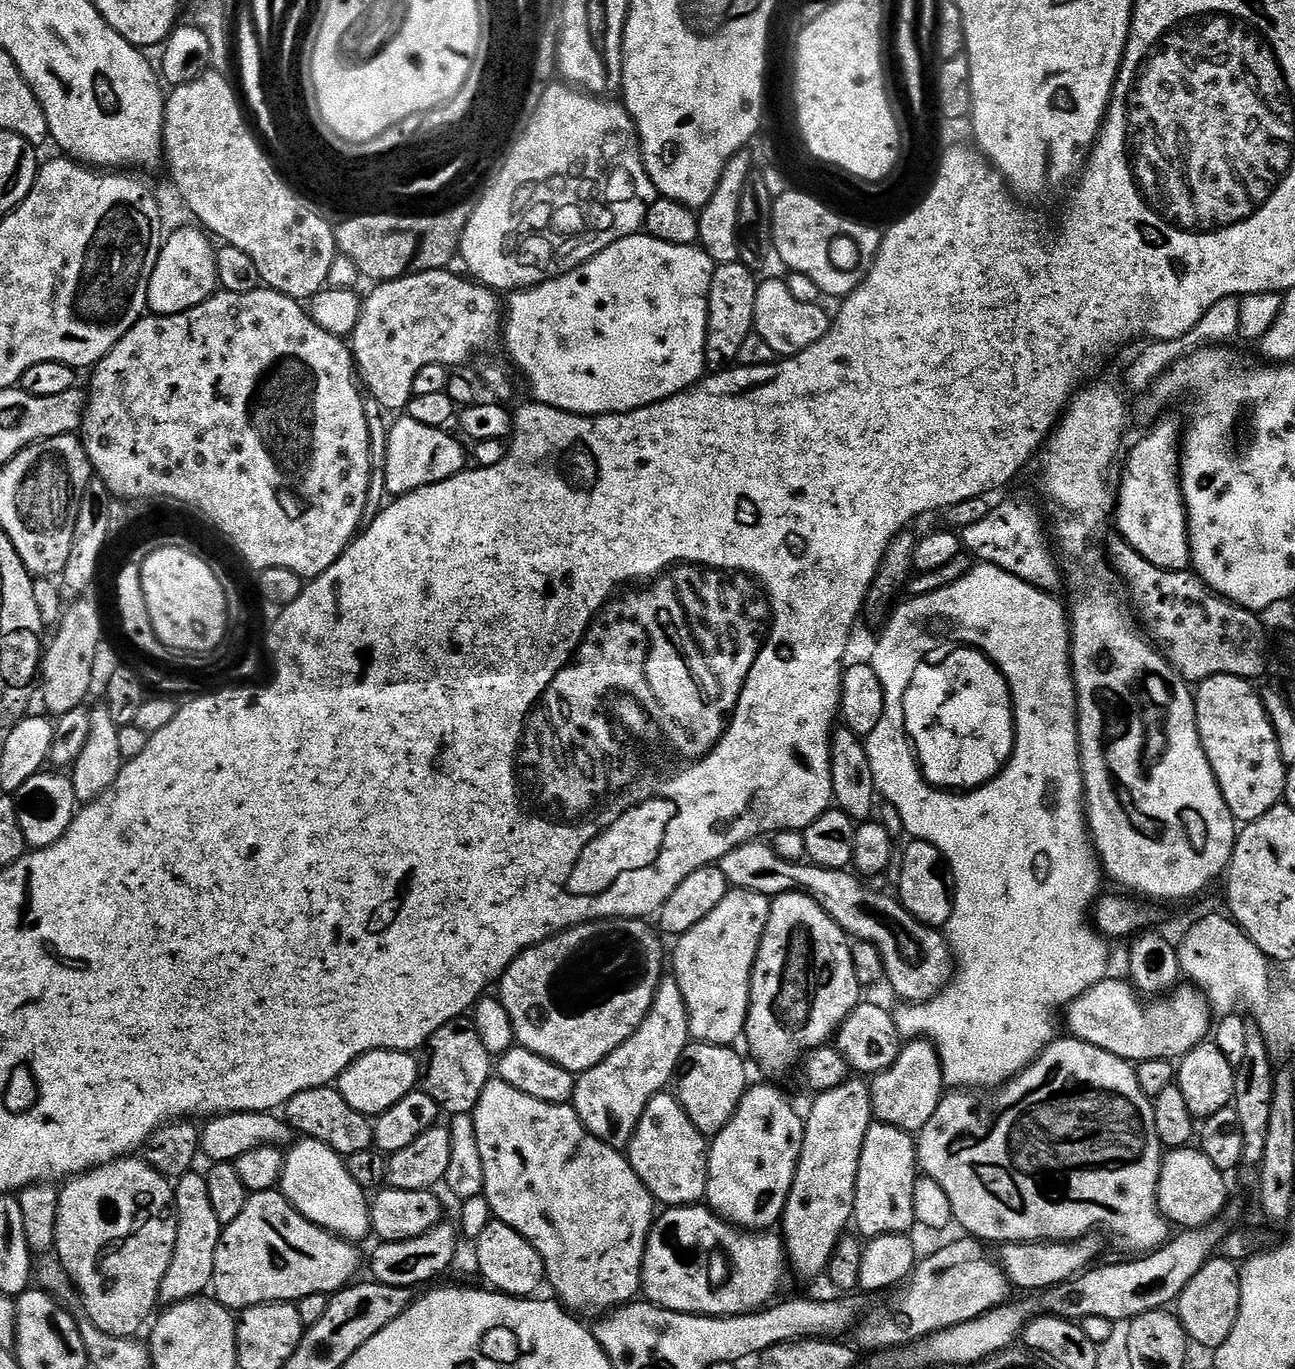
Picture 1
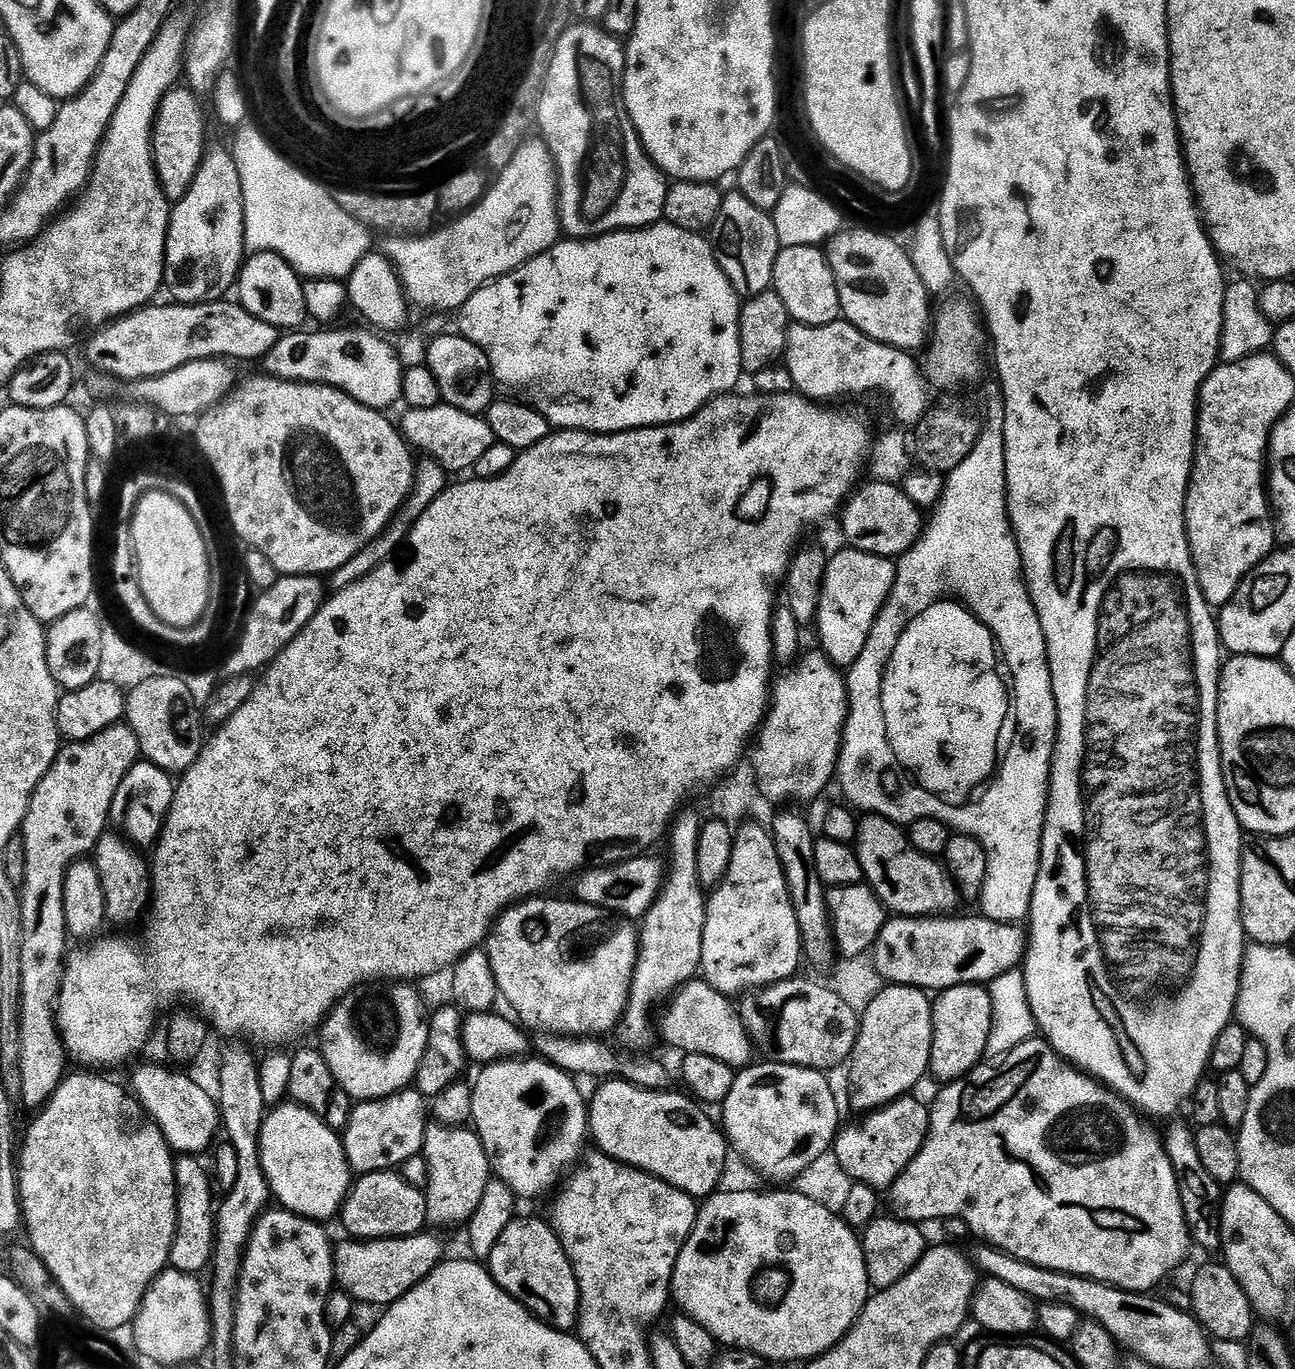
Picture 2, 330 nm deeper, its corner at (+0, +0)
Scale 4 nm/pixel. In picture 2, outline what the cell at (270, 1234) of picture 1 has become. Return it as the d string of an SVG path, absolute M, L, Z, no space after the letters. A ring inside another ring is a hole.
M425 1230L414 1236L399 1236L397 1240L358 1240L355 1238L344 1238L334 1248L334 1259L336 1261L335 1283L343 1291L351 1294L353 1301L361 1304L379 1304L387 1306L395 1304L405 1296L414 1286L418 1286L425 1280L437 1264L445 1259L444 1248L436 1236L431 1236L431 1231Z

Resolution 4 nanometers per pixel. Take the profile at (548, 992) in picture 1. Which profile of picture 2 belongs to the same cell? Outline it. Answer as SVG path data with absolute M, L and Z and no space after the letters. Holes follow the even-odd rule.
M525 898L515 904L512 905L511 908L504 909L503 912L500 913L487 941L486 941L486 951L488 957L490 958L490 966L494 970L494 978L498 982L498 986L500 987L500 995L506 1001L508 999L509 1004L512 1006L513 1010L518 1012L521 1016L519 1019L521 1021L526 1020L532 1026L538 1026L537 1029L550 1031L550 1032L558 1032L561 1034L569 1034L572 1036L587 1036L589 1037L591 1034L604 1034L600 1032L608 1032L611 1030L615 1024L619 1025L621 1021L623 1021L624 1013L628 1010L628 995L632 992L632 975L636 973L636 961L638 959L638 928L635 923L631 919L627 919L621 915L617 915L612 911L608 911L605 908L600 908L597 905L583 904L580 900L576 898L569 898L570 900L540 900L544 898Z

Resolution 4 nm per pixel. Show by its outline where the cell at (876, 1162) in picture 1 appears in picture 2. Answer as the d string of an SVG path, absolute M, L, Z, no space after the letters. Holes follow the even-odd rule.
M901 1098L884 1108L859 1117L857 1124L845 1123L836 1134L834 1153L842 1169L858 1184L869 1184L877 1190L891 1189L893 1182L910 1166L928 1137L930 1108L913 1098Z

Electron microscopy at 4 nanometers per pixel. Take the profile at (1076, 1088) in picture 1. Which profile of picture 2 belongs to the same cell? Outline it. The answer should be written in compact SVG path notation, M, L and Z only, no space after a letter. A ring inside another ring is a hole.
M1033 1038L1022 1042L1022 1046L1018 1046L1011 1054L1005 1056L1003 1060L999 1062L984 1062L979 1066L972 1069L964 1075L961 1080L953 1080L945 1083L944 1088L936 1096L936 1101L931 1101L930 1115L928 1118L928 1137L925 1138L924 1144L920 1147L920 1153L912 1159L910 1166L906 1166L904 1173L899 1176L895 1182L893 1182L890 1189L890 1195L892 1195L892 1212L891 1215L897 1220L907 1220L909 1222L921 1222L920 1220L937 1220L937 1222L943 1222L954 1218L962 1218L966 1222L969 1233L973 1237L981 1236L985 1245L999 1248L1000 1251L1006 1253L1008 1256L1013 1256L1019 1260L1024 1260L1028 1264L1033 1264L1039 1268L1049 1268L1055 1272L1069 1272L1071 1276L1087 1276L1090 1280L1101 1280L1103 1284L1110 1284L1113 1288L1125 1288L1128 1292L1142 1292L1145 1294L1153 1291L1152 1287L1155 1284L1160 1284L1176 1266L1183 1262L1188 1256L1188 1248L1193 1247L1191 1236L1188 1235L1188 1223L1184 1217L1184 1211L1182 1210L1182 1202L1180 1201L1180 1195L1178 1194L1178 1182L1174 1178L1174 1166L1170 1162L1170 1158L1164 1152L1163 1143L1140 1122L1142 1121L1141 1115L1134 1111L1132 1106L1127 1101L1117 1096L1115 1092L1110 1088L1104 1087L1099 1080L1077 1070L1068 1061L1064 1060L1048 1045L1048 1041L1043 1038Z

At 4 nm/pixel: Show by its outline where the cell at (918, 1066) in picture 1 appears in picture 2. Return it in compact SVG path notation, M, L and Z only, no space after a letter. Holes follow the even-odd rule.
M963 984L945 988L935 997L932 1005L932 1062L931 1075L937 1076L940 1082L961 1080L985 1059L986 1042L990 1042L992 1029L992 994L983 984Z

